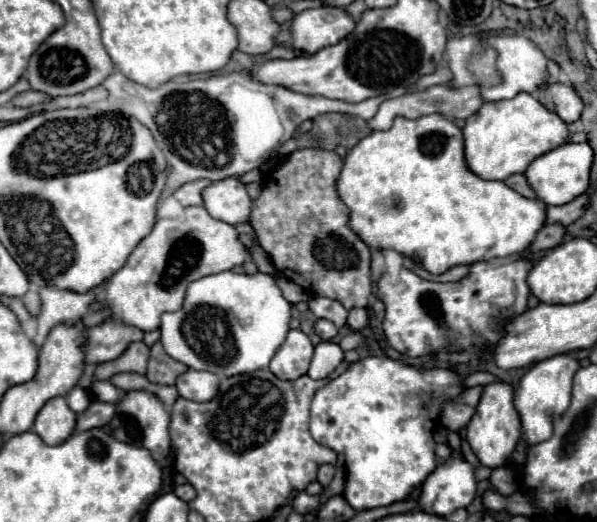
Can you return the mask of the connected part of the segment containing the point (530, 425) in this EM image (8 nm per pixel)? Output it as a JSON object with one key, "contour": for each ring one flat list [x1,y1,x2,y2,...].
{"contour":[[574,353,556,355,546,361,540,361,530,367,530,371,522,377,518,389,516,389,516,409,520,413,522,423,522,439,532,445,538,441,546,441,552,435,552,417,562,415,570,405,570,393,572,393,572,377,580,369,580,363]]}

